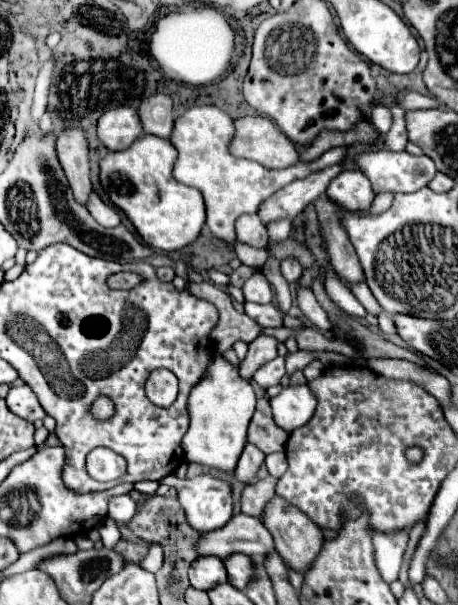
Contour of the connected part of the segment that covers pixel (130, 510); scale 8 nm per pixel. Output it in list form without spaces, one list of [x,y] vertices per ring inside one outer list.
[[[130,494],[112,496],[108,500],[108,518],[116,522],[130,522],[134,514],[136,514],[136,502],[132,500]]]

